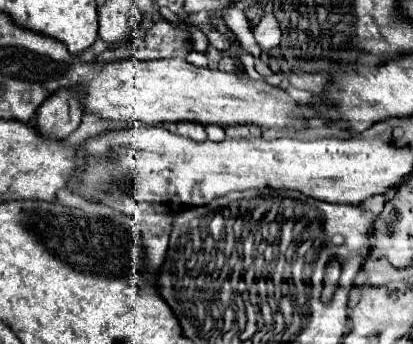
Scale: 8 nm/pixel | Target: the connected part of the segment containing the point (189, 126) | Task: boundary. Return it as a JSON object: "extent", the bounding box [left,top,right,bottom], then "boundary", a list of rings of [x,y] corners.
{"extent":[164,123,208,141],"boundary":[[[164,123],[164,129],[168,129],[170,133],[188,137],[192,141],[206,141],[208,135],[204,131],[204,125],[196,125],[196,123]]]}

